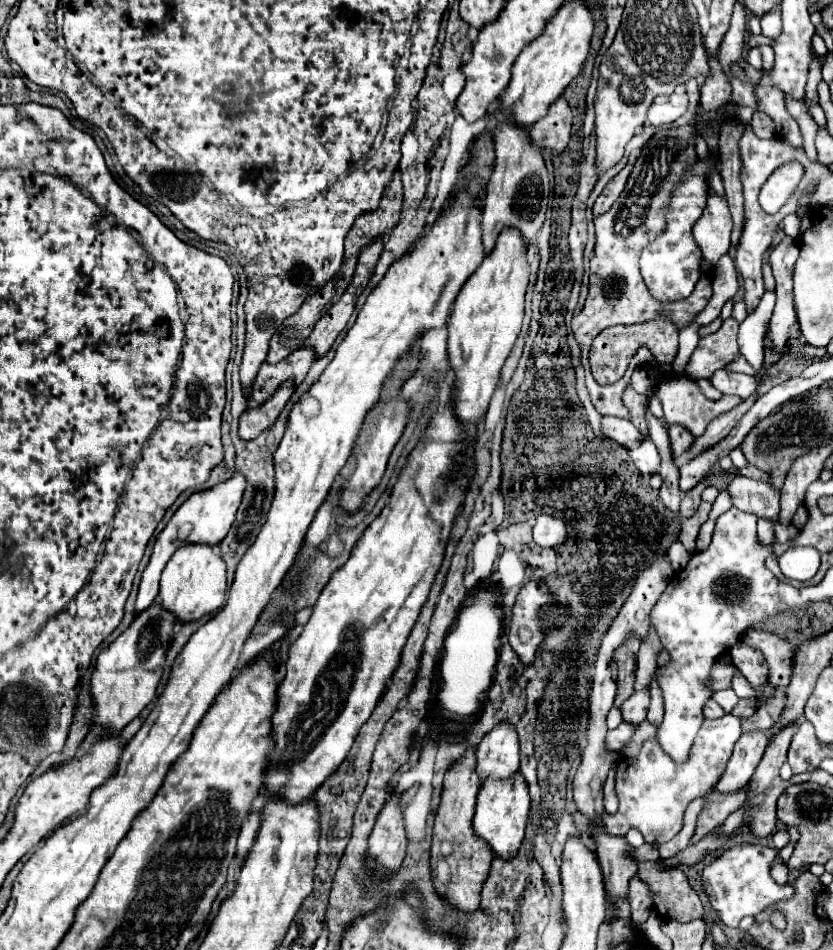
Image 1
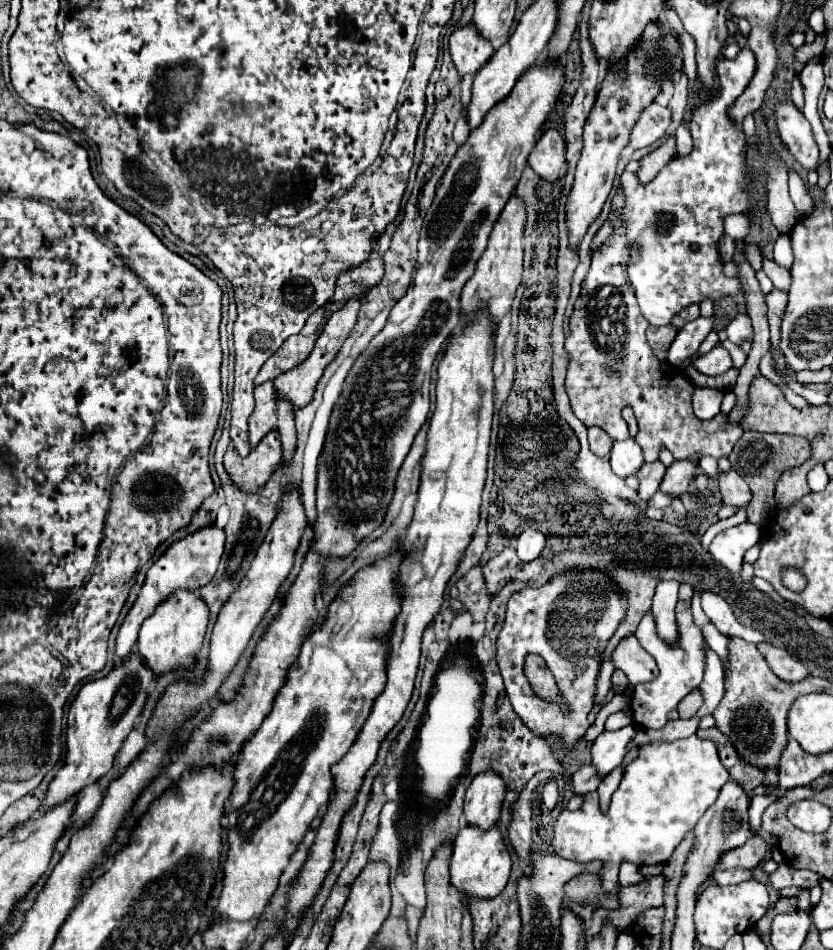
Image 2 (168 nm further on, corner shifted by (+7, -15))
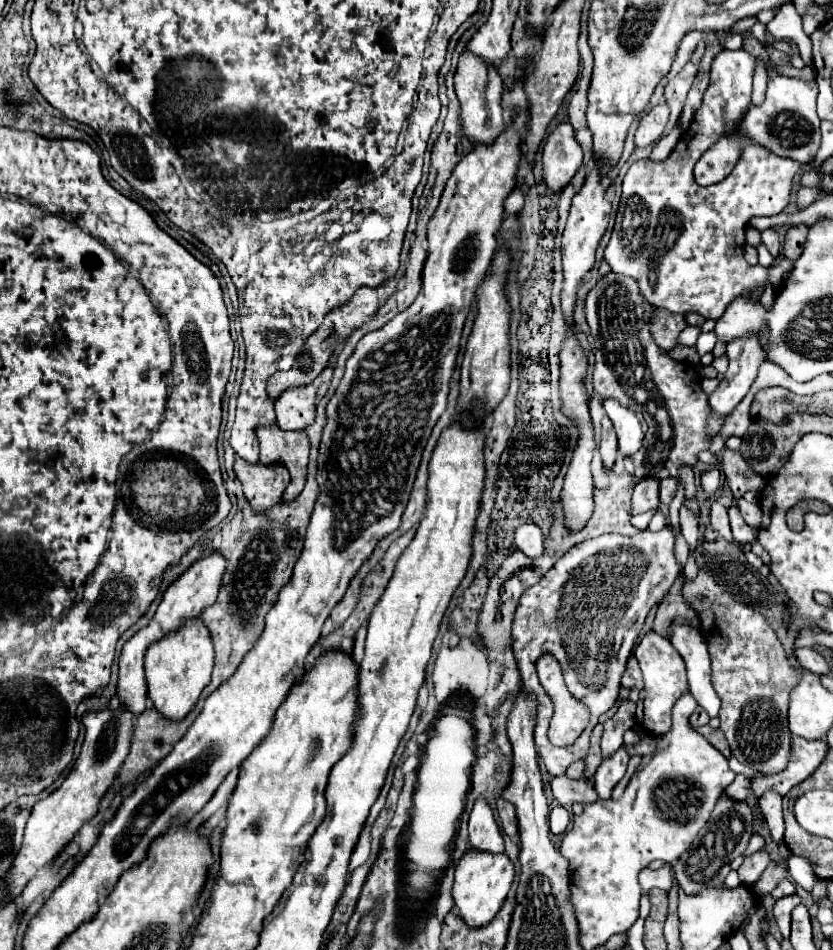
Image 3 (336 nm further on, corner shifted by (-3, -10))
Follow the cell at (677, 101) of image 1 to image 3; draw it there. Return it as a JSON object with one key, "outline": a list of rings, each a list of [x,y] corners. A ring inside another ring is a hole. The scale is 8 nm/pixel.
{"outline":[[[667,104],[651,108],[635,132],[635,144],[637,146],[655,144],[663,136],[667,122],[669,122],[669,106]]]}

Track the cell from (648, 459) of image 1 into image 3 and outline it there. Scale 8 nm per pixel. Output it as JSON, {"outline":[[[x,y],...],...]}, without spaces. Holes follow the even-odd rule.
{"outline":[[[613,398],[605,400],[603,408],[617,430],[619,454],[633,458],[643,448],[643,438],[645,438],[637,416],[633,412],[629,412],[627,408],[623,408],[619,402],[615,402]]]}

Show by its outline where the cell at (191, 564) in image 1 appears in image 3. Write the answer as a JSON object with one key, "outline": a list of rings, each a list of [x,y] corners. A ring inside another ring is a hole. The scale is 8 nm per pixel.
{"outline":[[[187,618],[175,632],[149,644],[145,652],[147,690],[155,708],[165,718],[183,718],[197,704],[201,690],[209,684],[213,668],[213,642],[201,618]]]}

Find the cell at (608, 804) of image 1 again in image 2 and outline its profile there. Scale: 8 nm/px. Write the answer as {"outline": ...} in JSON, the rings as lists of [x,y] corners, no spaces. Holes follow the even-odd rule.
{"outline":[[[619,765],[617,769],[613,769],[601,783],[599,783],[599,789],[597,789],[597,793],[599,793],[599,799],[601,799],[601,811],[607,811],[609,809],[609,801],[611,801],[611,795],[615,793],[615,789],[619,787],[619,783],[621,783],[621,777],[623,777],[623,767]]]}

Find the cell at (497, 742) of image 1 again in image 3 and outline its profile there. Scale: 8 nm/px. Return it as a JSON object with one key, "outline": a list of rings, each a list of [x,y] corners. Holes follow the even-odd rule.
{"outline":[[[481,796],[477,798],[471,814],[469,814],[469,842],[479,850],[503,852],[503,836],[493,816],[491,804]]]}

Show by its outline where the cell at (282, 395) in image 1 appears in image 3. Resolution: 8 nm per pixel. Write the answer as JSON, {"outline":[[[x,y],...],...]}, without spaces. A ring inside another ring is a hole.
{"outline":[[[235,458],[233,470],[239,482],[243,484],[243,492],[249,504],[257,512],[267,510],[267,506],[279,502],[289,482],[287,468],[281,462],[251,464],[243,458]]]}

